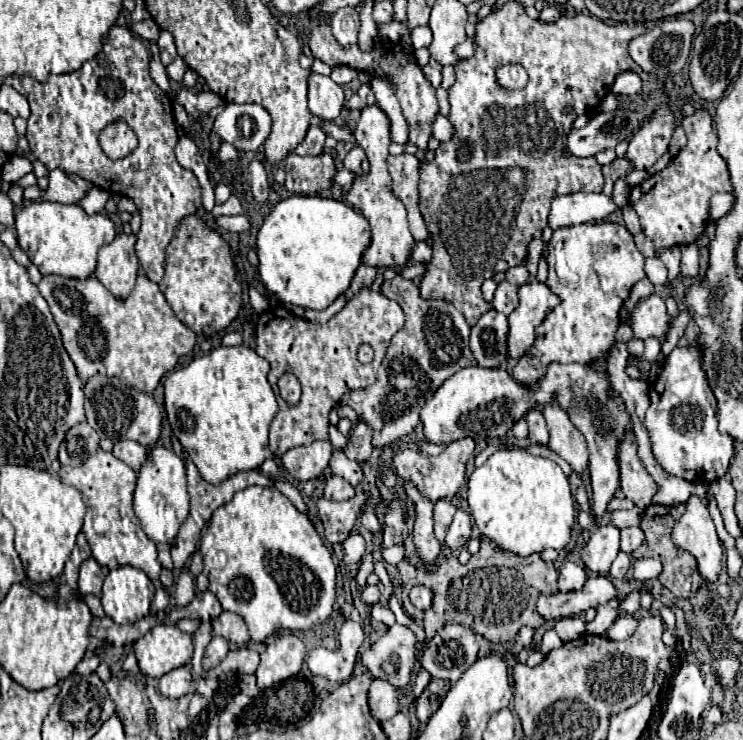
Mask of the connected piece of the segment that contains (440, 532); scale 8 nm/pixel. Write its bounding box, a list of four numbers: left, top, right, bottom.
[434,500,456,542]

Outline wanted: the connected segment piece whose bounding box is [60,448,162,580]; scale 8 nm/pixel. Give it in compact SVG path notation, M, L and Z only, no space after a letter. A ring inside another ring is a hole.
M100 448L96 454L90 454L82 466L76 466L76 468L62 466L60 480L64 484L78 488L88 504L82 534L86 536L92 548L92 556L98 560L98 564L108 568L130 564L144 570L152 580L156 580L162 570L158 562L156 544L144 534L140 520L132 510L136 472L128 464L124 464L122 460L114 458L110 452L104 452Z

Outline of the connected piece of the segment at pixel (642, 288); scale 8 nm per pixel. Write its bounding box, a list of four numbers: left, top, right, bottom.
[626,278,654,312]

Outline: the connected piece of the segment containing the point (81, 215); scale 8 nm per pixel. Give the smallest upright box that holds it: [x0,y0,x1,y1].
[16,200,116,278]

